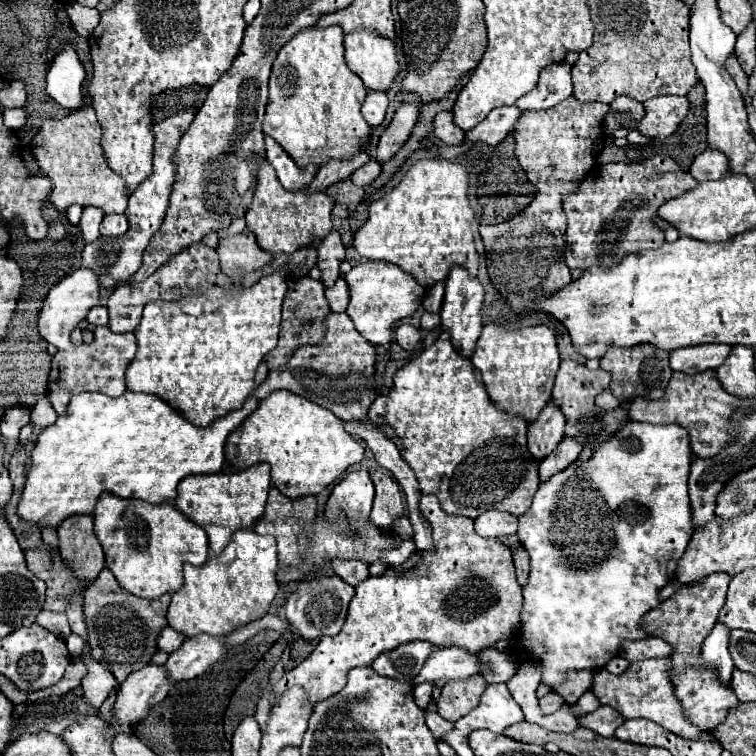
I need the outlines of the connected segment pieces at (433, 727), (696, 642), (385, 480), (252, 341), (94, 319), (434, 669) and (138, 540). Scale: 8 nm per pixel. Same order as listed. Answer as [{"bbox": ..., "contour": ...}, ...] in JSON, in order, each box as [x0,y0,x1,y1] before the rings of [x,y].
[{"bbox":[424,711,448,735],"contour":[[[424,711],[426,713],[426,725],[428,725],[428,729],[434,733],[434,735],[442,735],[442,733],[446,733],[448,731],[448,721],[446,719],[442,719],[438,713],[434,713],[434,711]]]},{"bbox":[642,573,738,731],"contour":[[[712,573],[702,583],[686,585],[678,593],[674,593],[670,599],[662,601],[660,607],[652,609],[644,619],[642,627],[652,633],[654,637],[660,637],[668,641],[674,647],[672,663],[674,663],[674,689],[678,699],[682,701],[688,717],[696,721],[696,725],[704,731],[712,731],[718,723],[726,719],[726,709],[734,707],[738,703],[732,689],[724,687],[718,677],[714,677],[714,671],[698,665],[698,649],[702,641],[708,637],[712,627],[716,625],[718,611],[722,609],[726,601],[726,591],[730,583],[728,573]]]},{"bbox":[370,471,404,529],"contour":[[[374,471],[370,477],[376,487],[376,497],[374,497],[374,505],[370,511],[370,519],[374,521],[374,525],[382,529],[392,529],[394,517],[400,517],[404,513],[400,487],[384,471]]]},{"bbox":[126,267,288,427],"contour":[[[286,267],[262,277],[252,287],[218,287],[214,285],[206,293],[192,293],[178,301],[150,301],[144,307],[144,315],[134,335],[138,341],[138,353],[126,371],[126,387],[130,391],[154,393],[168,401],[172,407],[184,413],[194,425],[206,427],[216,417],[226,415],[232,409],[240,409],[250,391],[254,391],[254,373],[262,357],[276,347],[280,309],[288,291]]]},{"bbox":[86,305,108,325],"contour":[[[96,305],[90,309],[90,313],[86,315],[86,319],[94,325],[108,325],[108,309],[102,305]]]},{"bbox":[414,649,478,685],"contour":[[[434,649],[426,659],[422,673],[414,677],[414,685],[424,681],[450,681],[450,679],[466,679],[478,673],[478,661],[472,653],[462,649]]]},{"bbox":[94,493,208,599],"contour":[[[102,493],[94,509],[94,533],[104,549],[106,567],[128,593],[158,599],[182,587],[182,565],[202,565],[208,559],[206,531],[182,515],[172,503],[146,503]]]}]

